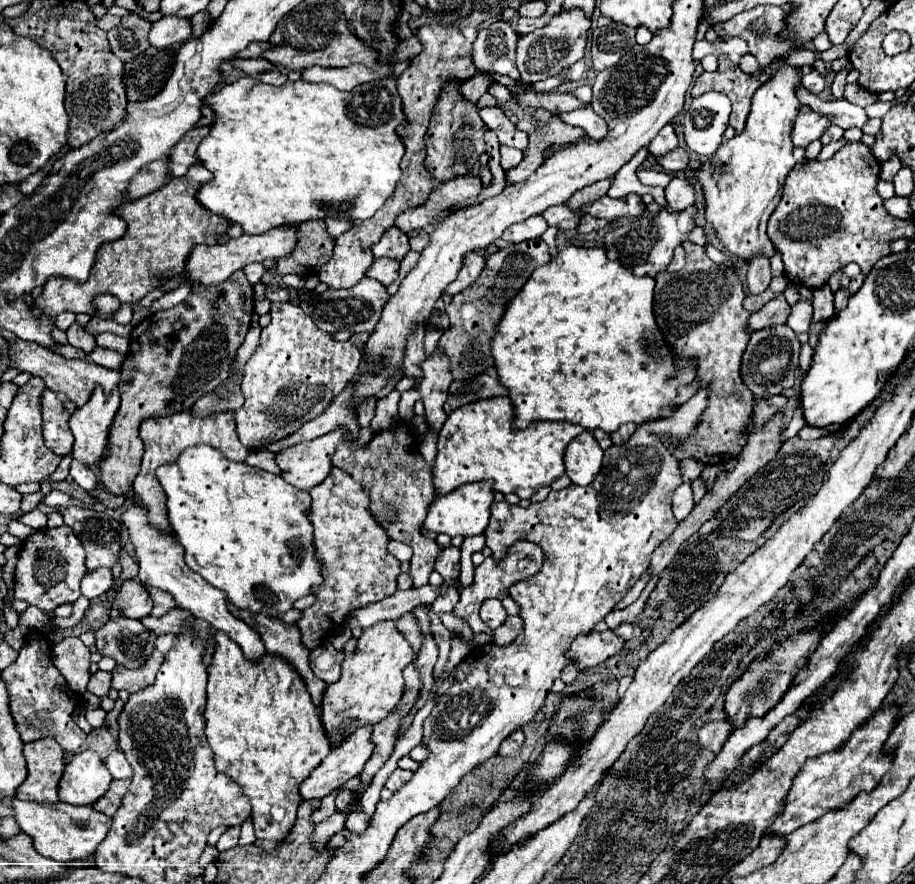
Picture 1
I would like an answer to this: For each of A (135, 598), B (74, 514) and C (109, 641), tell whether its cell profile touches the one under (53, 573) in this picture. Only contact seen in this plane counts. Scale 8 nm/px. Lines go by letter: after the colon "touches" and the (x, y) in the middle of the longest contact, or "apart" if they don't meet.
A: apart
B: touches (80, 543)
C: apart

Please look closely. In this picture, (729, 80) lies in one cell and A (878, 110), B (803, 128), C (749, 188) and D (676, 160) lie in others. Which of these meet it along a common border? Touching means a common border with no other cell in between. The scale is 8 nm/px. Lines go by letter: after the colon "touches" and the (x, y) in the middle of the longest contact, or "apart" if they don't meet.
A: apart
B: apart
C: touches (751, 101)
D: apart

